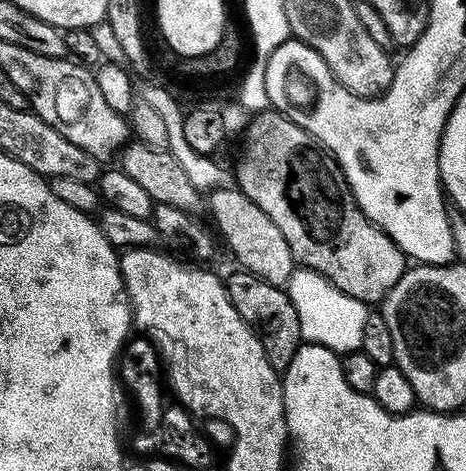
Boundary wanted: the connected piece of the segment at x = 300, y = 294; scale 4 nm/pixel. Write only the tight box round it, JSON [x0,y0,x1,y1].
[288,267,368,353]

